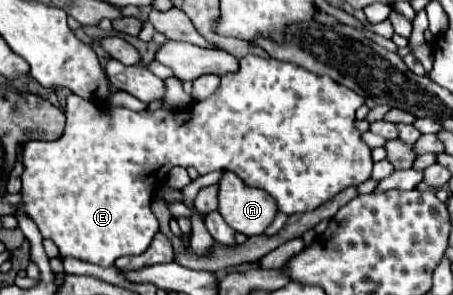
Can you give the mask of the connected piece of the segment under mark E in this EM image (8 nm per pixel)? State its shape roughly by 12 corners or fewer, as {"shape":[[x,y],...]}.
{"shape":[[243,57],[177,115],[67,97],[23,145],[21,205],[111,267],[189,161],[287,215],[367,181],[363,103]]}

